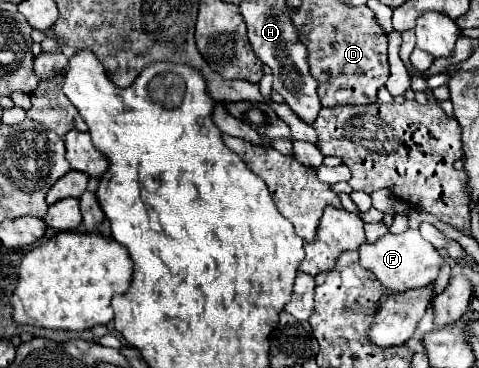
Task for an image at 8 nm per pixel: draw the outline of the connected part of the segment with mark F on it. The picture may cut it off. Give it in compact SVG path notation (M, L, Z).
M407 229L401 235L387 233L383 237L379 237L375 243L363 243L357 249L357 253L359 253L361 267L371 271L385 289L391 289L395 293L403 293L403 291L425 287L427 283L433 283L437 279L439 265L443 261L441 253L437 249L433 249L433 245L427 243L419 235L417 229Z

